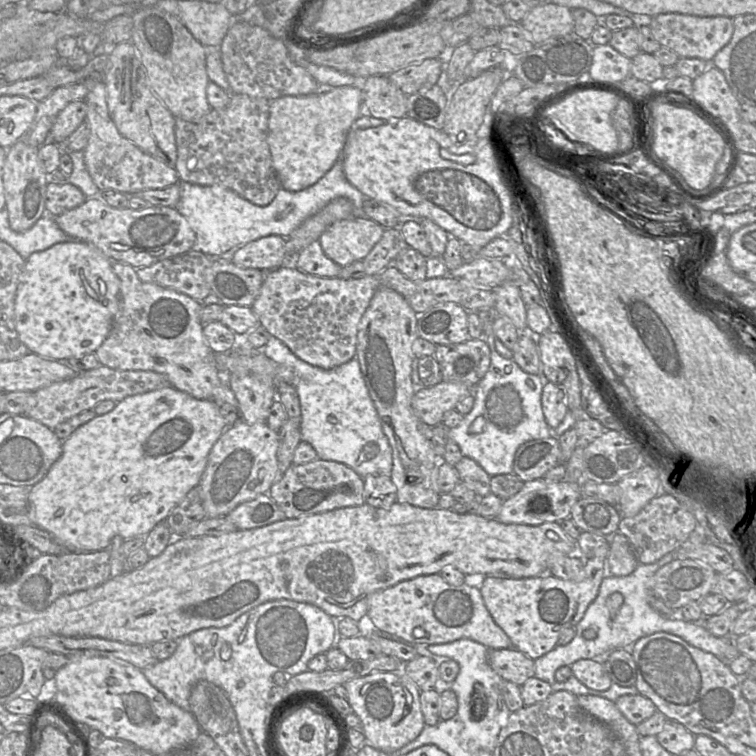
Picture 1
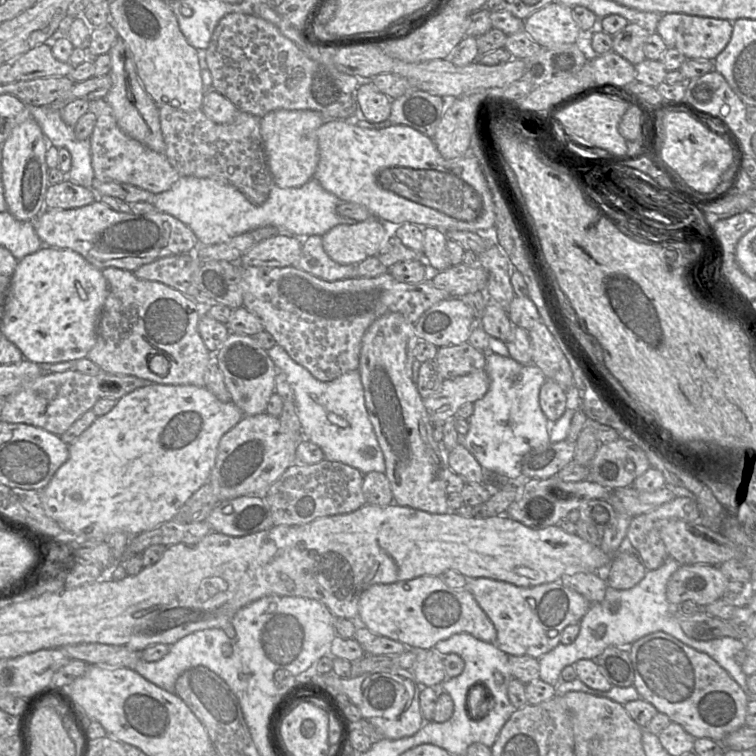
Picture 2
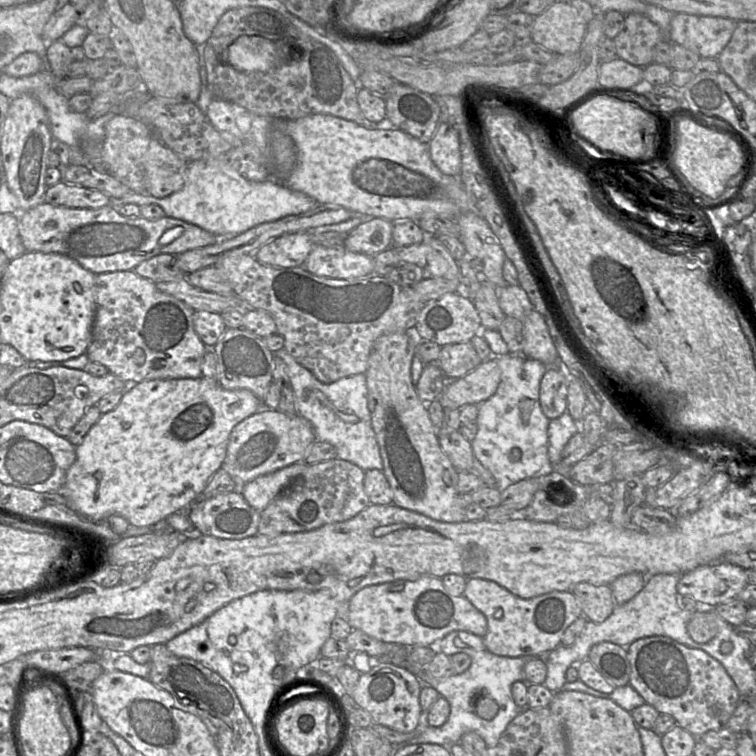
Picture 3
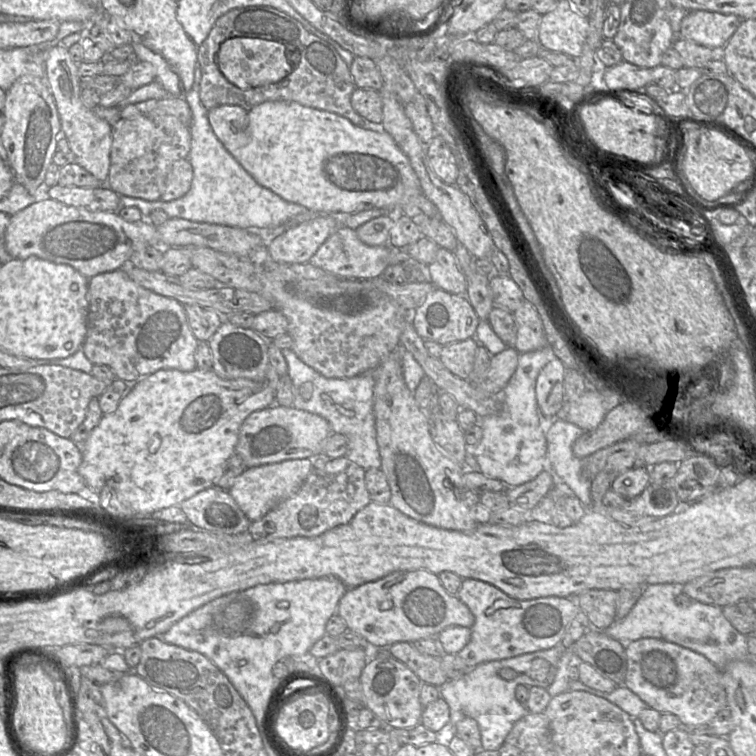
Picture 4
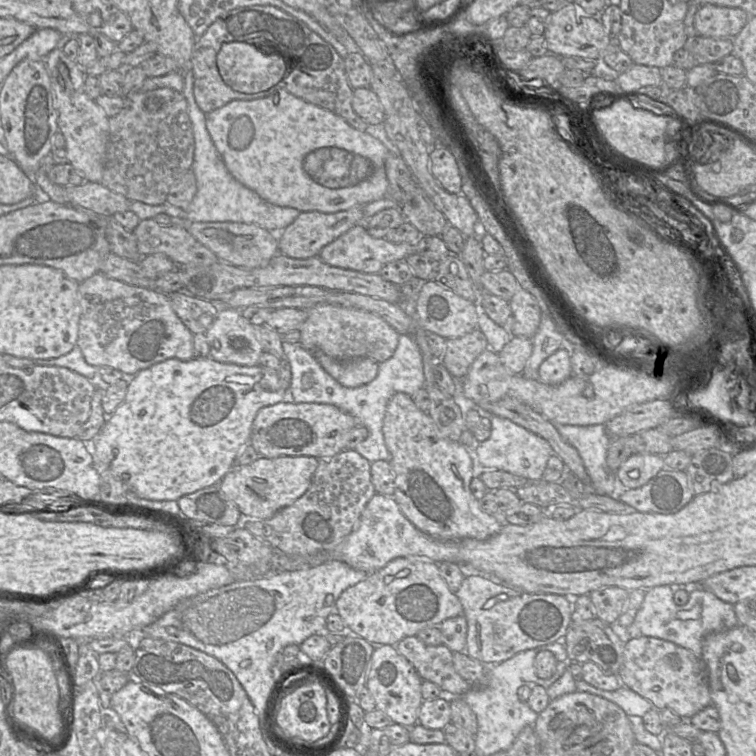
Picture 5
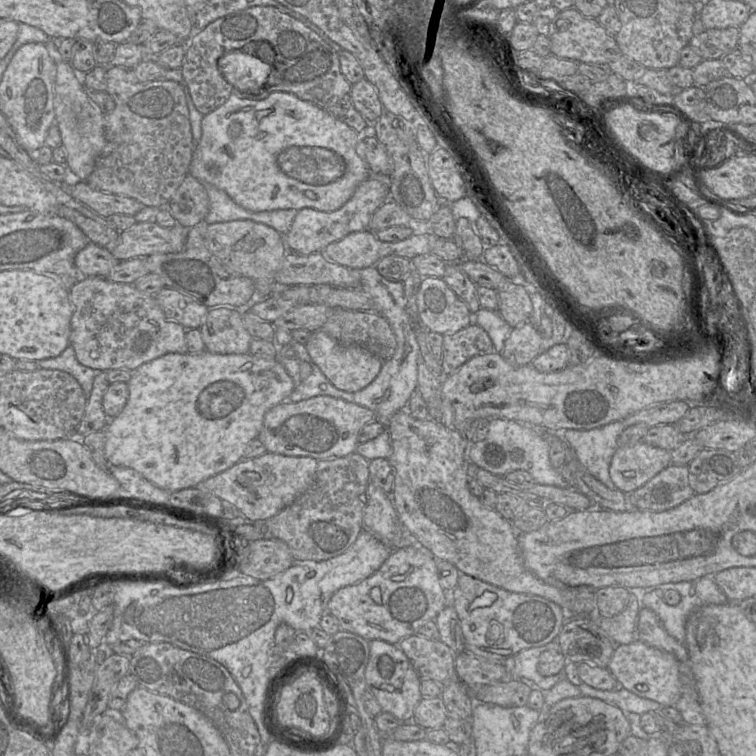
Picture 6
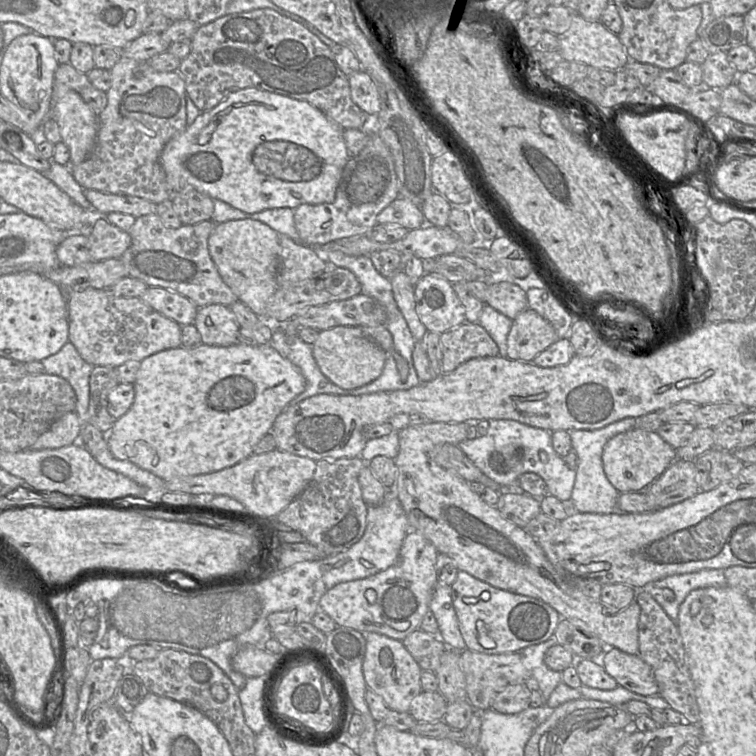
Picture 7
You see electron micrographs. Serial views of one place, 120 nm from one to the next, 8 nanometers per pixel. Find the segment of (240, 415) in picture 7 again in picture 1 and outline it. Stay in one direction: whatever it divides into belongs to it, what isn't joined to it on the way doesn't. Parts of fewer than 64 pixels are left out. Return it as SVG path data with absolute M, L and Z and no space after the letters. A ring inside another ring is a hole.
M166 387L124 398L104 415L96 415L89 422L78 427L62 443L62 454L51 466L45 477L30 488L29 501L33 509L33 524L51 533L70 552L94 552L109 549L113 541L121 541L136 536L147 536L184 499L187 493L200 483L210 450L227 424L211 399L196 399L174 387Z

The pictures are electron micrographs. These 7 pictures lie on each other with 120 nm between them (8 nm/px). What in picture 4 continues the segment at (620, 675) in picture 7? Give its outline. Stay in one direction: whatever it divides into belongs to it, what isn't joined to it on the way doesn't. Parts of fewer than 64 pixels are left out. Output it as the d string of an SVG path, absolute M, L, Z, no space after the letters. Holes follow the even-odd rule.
M641 638L625 644L627 671L624 685L660 713L676 715L682 727L708 726L722 709L727 707L722 672L705 656L691 649L656 638Z

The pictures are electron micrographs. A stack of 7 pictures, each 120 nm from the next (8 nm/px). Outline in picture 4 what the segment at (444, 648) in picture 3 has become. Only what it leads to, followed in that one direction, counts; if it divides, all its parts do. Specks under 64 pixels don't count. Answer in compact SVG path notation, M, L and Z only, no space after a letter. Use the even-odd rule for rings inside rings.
M560 646L547 650L540 650L522 654L513 658L494 660L481 663L473 667L467 674L459 679L448 680L437 687L442 697L450 709L450 723L448 732L454 730L454 726L465 717L470 717L478 723L481 734L481 750L497 750L504 743L513 725L528 713L525 705L521 704L515 696L515 689L518 685L528 688L532 686L547 688L552 684L556 665L560 659L562 648ZM541 658L550 663L550 672L544 681L533 680L528 675L531 663L534 659ZM502 668L511 668L516 672L516 677L512 680L505 680L500 676Z

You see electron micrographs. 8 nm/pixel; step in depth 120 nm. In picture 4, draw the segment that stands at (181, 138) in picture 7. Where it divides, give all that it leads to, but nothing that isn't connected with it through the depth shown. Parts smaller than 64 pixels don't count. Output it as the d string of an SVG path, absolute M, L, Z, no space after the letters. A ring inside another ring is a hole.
M266 101L254 106L250 110L246 110L238 105L220 105L208 111L208 120L215 135L223 143L224 147L257 181L258 184L270 189L288 202L305 206L309 211L318 212L320 214L355 214L364 210L375 208L397 207L403 195L417 196L422 194L422 187L419 178L411 166L409 158L399 148L389 133L386 131L379 133L372 130L366 130L336 113L303 106L295 101Z

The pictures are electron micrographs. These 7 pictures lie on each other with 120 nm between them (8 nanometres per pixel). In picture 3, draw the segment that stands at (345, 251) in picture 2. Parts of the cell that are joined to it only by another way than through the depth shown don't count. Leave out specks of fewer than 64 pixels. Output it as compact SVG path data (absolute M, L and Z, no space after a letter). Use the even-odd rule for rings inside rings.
M374 218L351 230L344 244L352 252L375 256L392 245L392 231L392 219Z

